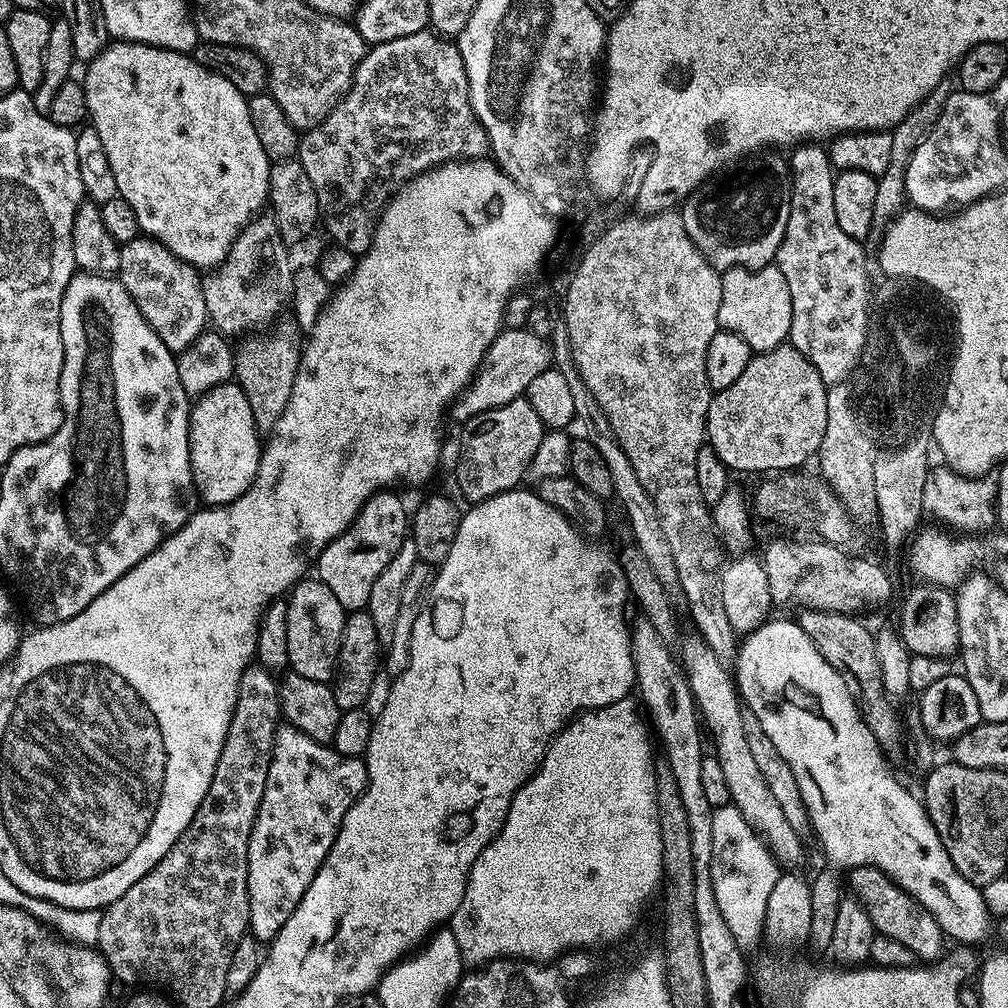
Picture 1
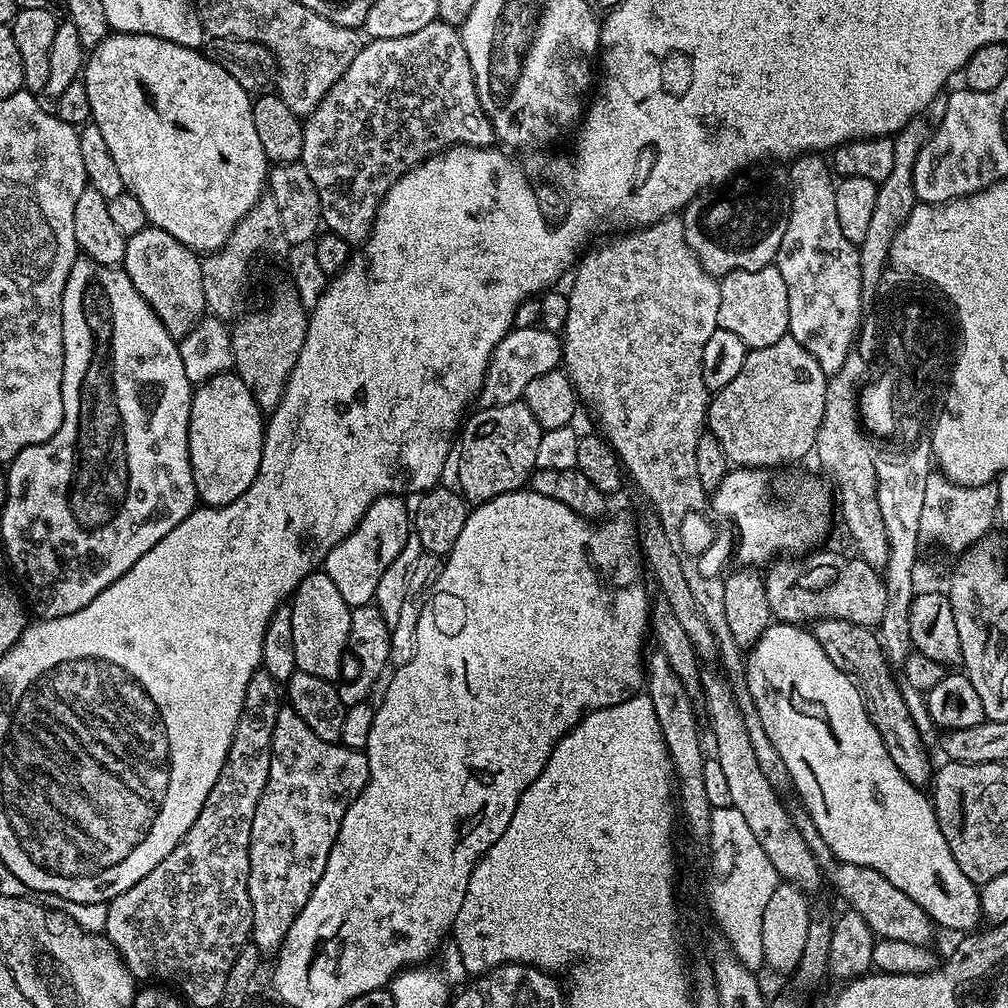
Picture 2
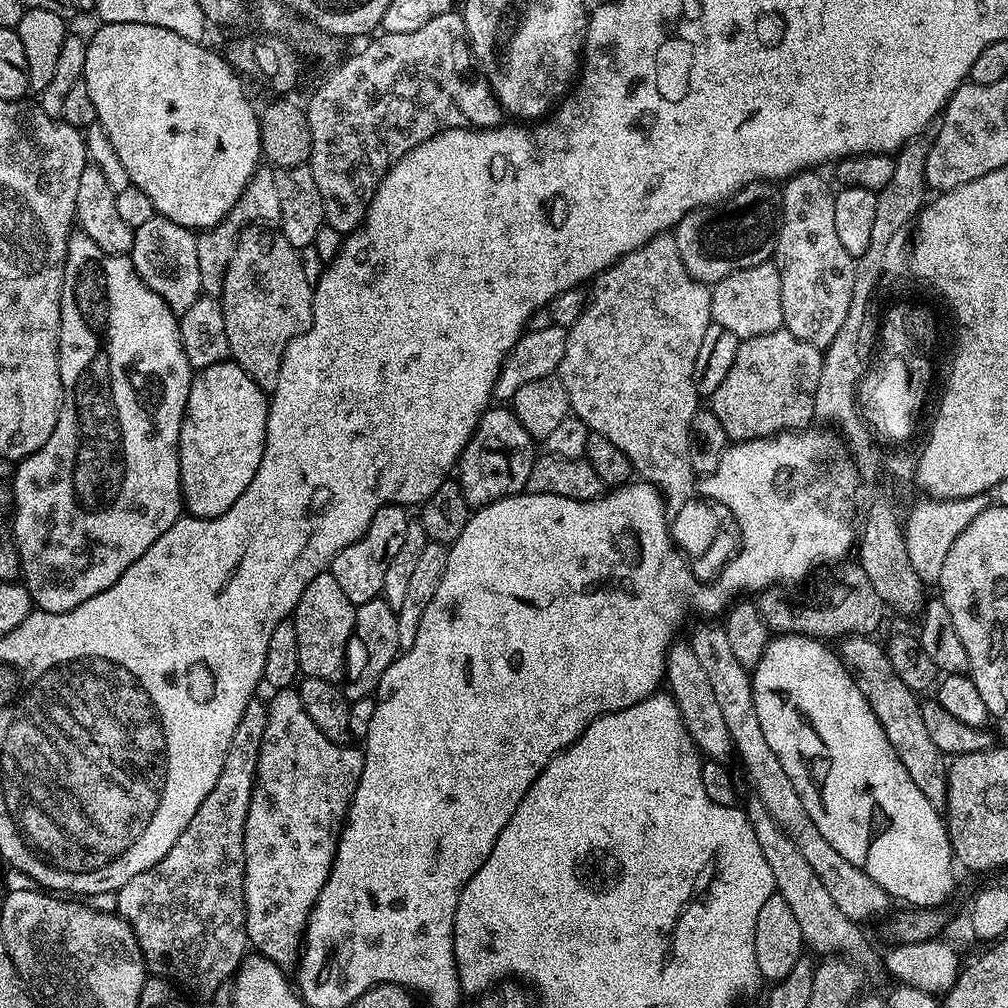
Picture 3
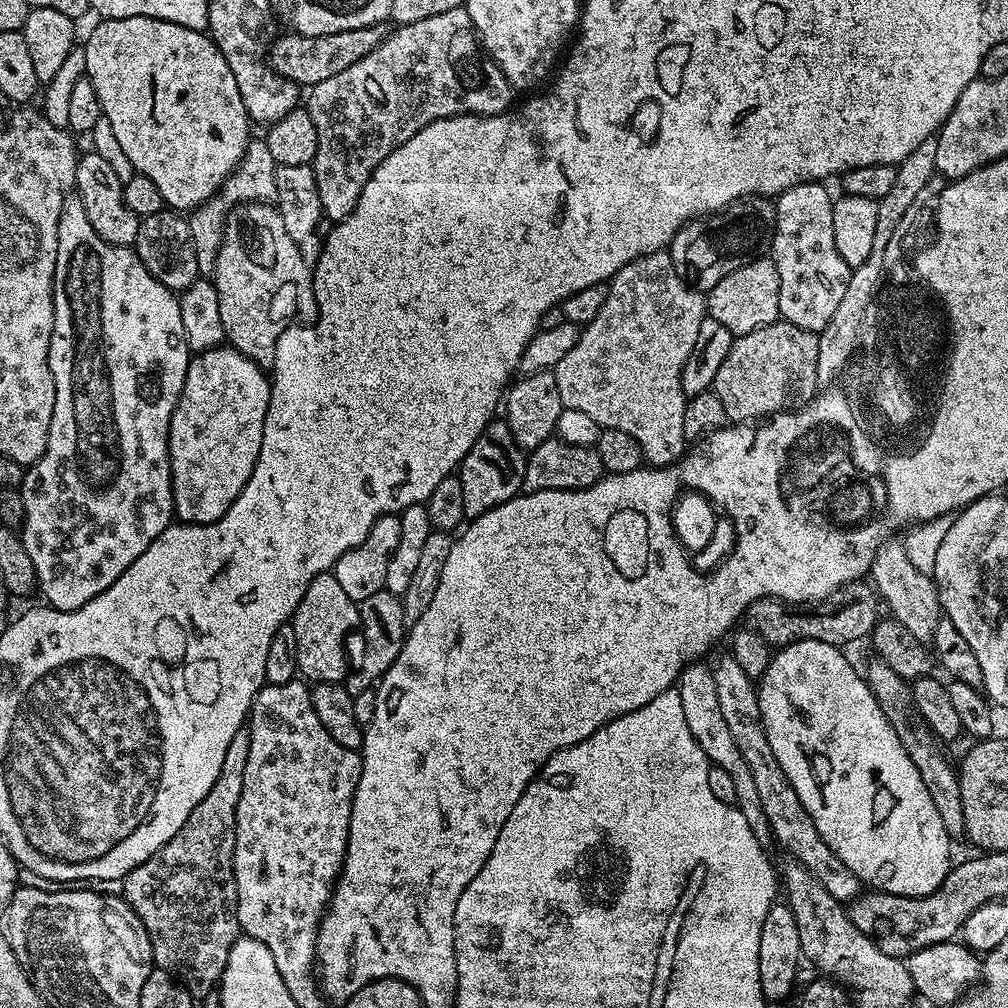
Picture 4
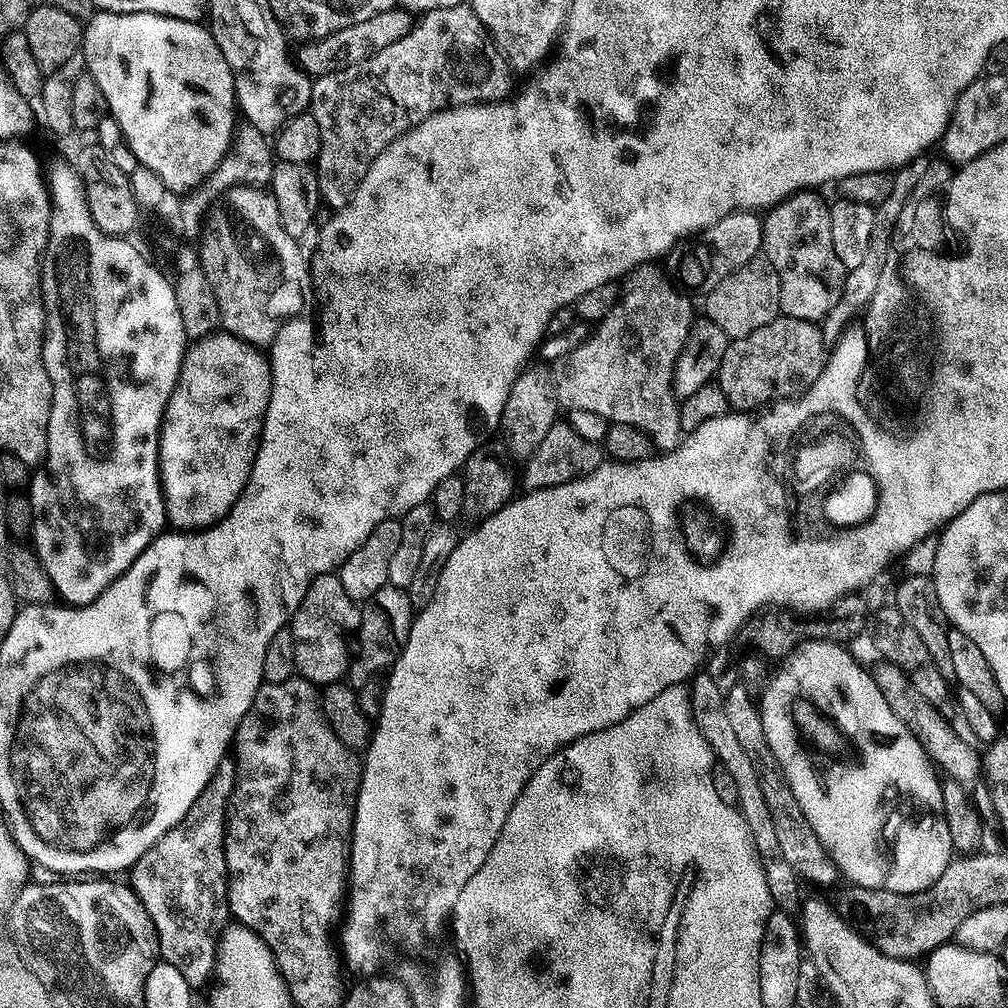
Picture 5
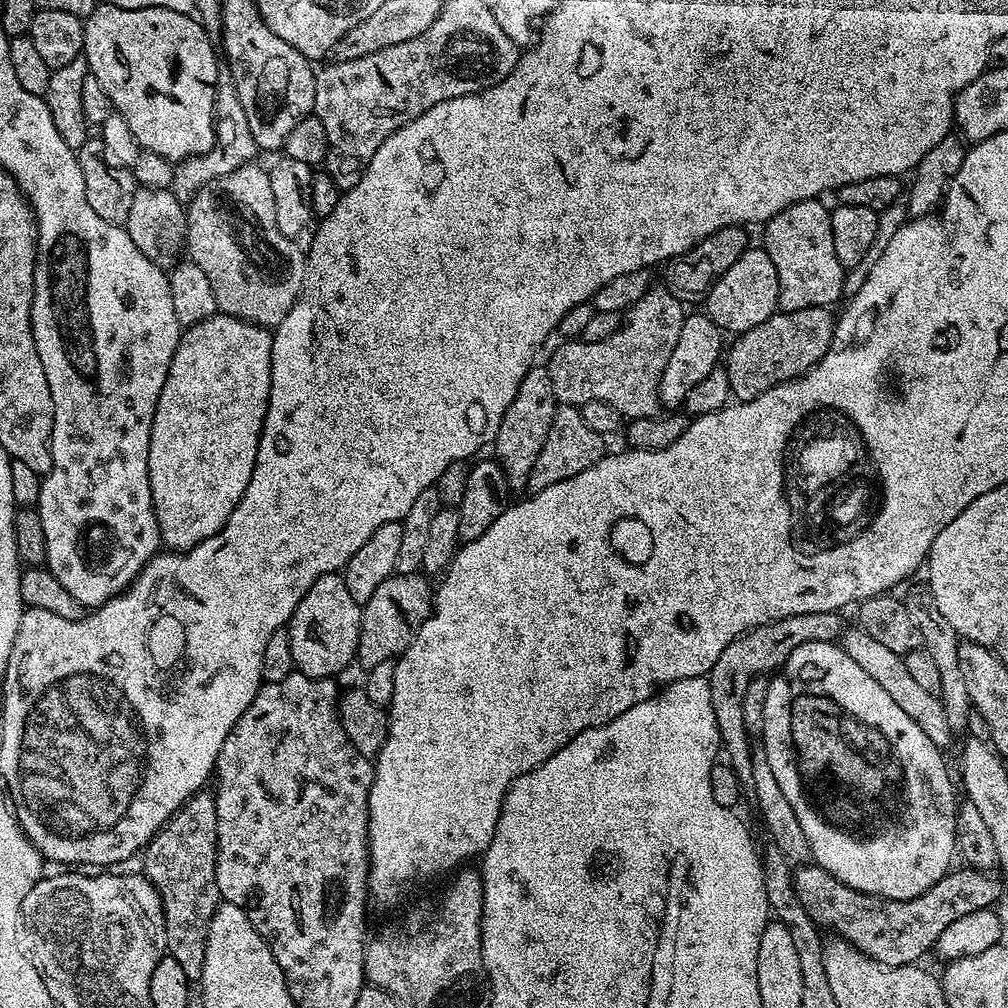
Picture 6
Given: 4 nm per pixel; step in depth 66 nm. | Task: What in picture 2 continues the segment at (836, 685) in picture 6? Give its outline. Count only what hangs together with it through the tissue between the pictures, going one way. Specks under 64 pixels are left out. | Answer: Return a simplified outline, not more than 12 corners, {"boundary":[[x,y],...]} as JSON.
{"boundary":[[773,622],[742,676],[803,811],[933,925],[982,920],[855,680]]}

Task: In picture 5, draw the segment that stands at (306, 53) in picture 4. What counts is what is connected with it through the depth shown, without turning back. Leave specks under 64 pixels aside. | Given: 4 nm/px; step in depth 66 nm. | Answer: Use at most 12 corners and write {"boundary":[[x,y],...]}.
{"boundary":[[397,6],[321,40],[301,43],[313,78],[366,62],[406,38],[413,13]]}

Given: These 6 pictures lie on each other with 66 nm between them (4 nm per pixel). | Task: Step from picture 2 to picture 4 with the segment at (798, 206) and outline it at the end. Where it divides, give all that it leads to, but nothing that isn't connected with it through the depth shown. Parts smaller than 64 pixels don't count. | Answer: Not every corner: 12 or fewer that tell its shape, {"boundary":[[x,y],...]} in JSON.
{"boundary":[[820,182],[774,200],[778,310],[807,332],[834,318],[852,269]]}

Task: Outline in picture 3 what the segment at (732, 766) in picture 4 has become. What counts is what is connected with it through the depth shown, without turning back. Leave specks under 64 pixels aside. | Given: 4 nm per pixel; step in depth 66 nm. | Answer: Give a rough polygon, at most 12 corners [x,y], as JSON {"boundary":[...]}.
{"boundary":[[691,643],[668,647],[664,675],[684,729],[709,760],[734,745]]}

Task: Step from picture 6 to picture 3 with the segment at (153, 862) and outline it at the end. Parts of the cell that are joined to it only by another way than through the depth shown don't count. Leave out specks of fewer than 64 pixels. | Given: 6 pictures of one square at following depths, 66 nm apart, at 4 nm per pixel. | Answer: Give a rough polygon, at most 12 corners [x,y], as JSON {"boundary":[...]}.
{"boundary":[[268,706],[190,826],[115,893],[153,977],[212,997],[250,948],[244,827]]}

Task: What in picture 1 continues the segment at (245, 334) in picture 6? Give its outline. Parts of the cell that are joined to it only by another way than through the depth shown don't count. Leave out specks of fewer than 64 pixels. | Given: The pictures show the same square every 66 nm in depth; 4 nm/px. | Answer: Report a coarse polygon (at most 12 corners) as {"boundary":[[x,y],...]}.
{"boundary":[[229,382],[191,405],[196,494],[229,504],[258,474],[262,436]]}

